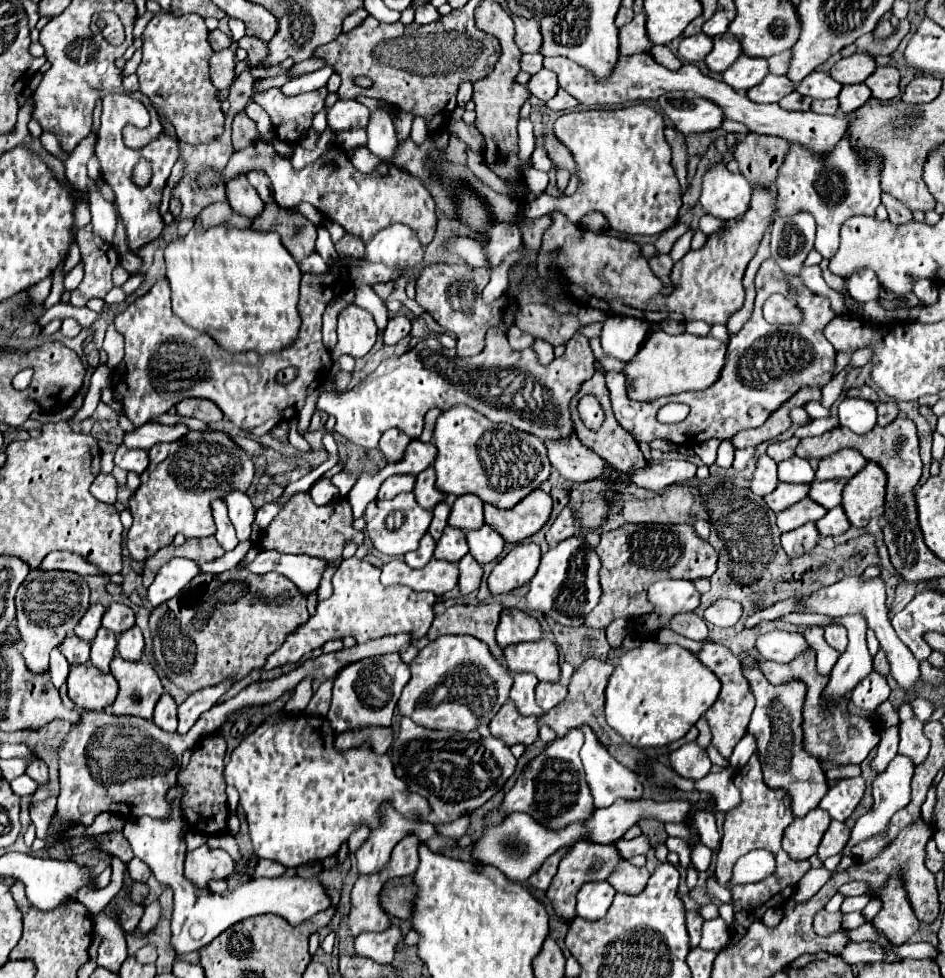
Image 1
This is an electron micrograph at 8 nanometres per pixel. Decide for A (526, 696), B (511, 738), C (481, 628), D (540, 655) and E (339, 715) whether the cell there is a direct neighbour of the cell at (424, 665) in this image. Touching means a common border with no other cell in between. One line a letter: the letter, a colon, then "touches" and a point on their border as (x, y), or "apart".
A: touches (511, 686)
B: touches (499, 709)
C: touches (459, 634)
D: touches (507, 668)
E: touches (405, 684)

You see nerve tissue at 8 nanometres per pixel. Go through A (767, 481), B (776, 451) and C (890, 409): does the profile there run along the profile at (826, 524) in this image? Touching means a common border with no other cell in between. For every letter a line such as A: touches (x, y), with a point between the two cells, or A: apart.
A: apart
B: apart
C: apart

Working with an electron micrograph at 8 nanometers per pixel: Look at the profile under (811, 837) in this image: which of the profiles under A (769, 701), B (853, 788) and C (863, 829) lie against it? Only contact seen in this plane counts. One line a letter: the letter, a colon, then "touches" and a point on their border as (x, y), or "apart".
A: touches (806, 813)
B: touches (825, 811)
C: apart

